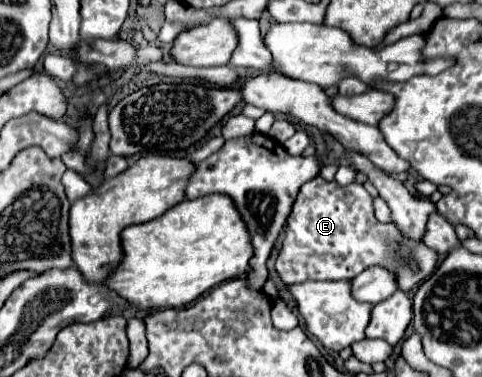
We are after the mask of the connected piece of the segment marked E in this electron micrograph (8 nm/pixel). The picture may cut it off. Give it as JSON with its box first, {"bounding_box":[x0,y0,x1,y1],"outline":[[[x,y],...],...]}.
{"bounding_box":[275,176,437,292],"outline":[[[321,176],[309,180],[301,188],[287,220],[287,236],[283,240],[283,246],[275,264],[281,280],[287,286],[295,282],[307,282],[307,280],[351,280],[357,274],[361,274],[367,266],[375,266],[375,264],[393,270],[397,274],[399,288],[407,292],[435,270],[437,254],[425,244],[421,246],[421,244],[403,240],[393,224],[381,224],[373,216],[373,198],[367,194],[367,190],[361,184],[349,184],[341,188],[337,186],[337,182],[325,182]]]}

